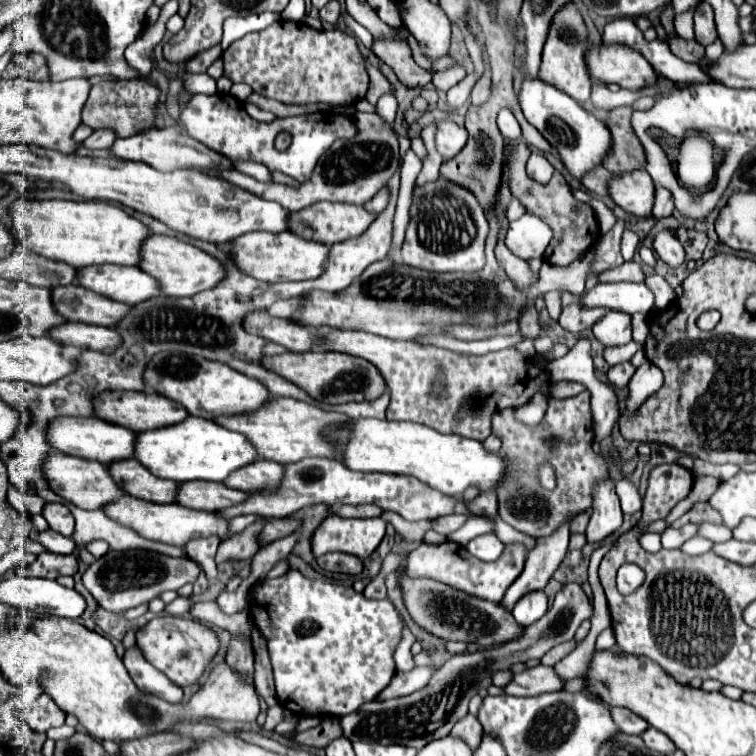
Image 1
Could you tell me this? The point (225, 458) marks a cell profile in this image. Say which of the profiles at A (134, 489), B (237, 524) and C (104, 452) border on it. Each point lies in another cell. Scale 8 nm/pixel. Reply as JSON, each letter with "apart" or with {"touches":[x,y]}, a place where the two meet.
{"A":{"touches":[153,473]},"B":"apart","C":{"touches":[133,444]}}

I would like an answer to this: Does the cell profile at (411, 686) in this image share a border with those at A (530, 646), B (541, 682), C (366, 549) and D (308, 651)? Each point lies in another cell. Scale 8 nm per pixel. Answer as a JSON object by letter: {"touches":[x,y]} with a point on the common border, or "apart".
{"A":{"touches":[405,695]},"B":"apart","C":"apart","D":{"touches":[387,685]}}

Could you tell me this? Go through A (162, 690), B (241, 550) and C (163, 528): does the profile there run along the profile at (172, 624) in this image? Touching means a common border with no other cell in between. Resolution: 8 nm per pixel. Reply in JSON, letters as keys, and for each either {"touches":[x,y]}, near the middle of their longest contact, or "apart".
{"A":{"touches":[157,668]},"B":"apart","C":"apart"}

